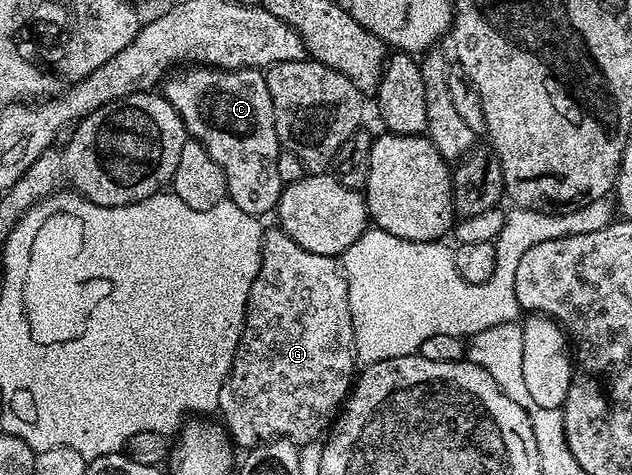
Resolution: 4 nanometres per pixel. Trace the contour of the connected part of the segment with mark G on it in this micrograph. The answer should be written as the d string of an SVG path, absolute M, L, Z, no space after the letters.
M279 227L270 233L268 230L261 238L261 266L245 304L245 330L237 344L227 387L219 391L219 413L225 416L223 425L232 444L248 451L274 439L316 442L344 406L358 365L342 262L337 257L307 252Z

